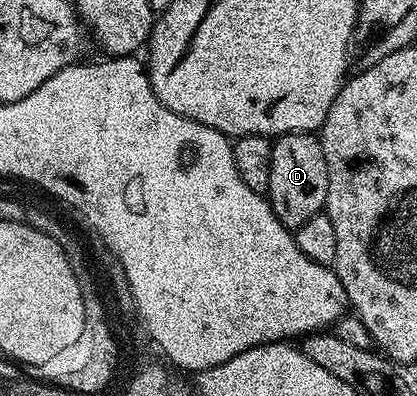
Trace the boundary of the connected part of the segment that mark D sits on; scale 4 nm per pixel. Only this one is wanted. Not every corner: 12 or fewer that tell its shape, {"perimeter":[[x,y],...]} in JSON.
{"perimeter":[[313,133],[273,141],[267,200],[291,231],[322,212],[327,159]]}

